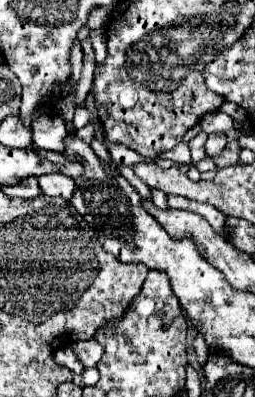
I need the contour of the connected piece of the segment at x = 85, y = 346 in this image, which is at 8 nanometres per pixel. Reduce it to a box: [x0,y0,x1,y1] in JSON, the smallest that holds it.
[72,340,104,366]

